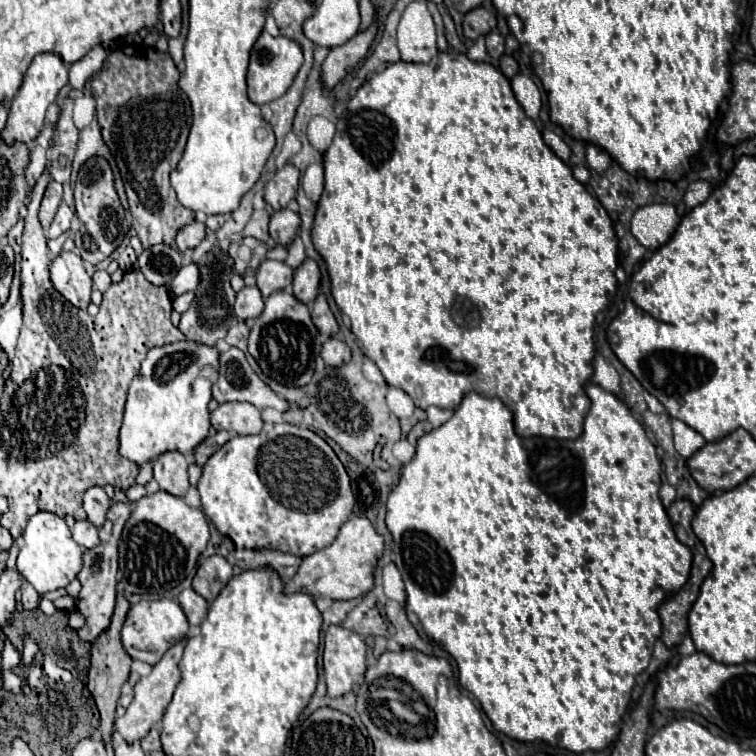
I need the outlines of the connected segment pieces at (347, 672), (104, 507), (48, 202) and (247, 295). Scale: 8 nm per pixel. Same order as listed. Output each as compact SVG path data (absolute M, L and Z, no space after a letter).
M330 626L324 636L324 672L330 698L338 698L354 690L354 684L366 672L366 644L342 626Z
M90 488L84 494L84 510L88 514L88 520L94 526L102 526L106 520L106 512L110 508L110 500L102 488Z
M52 180L48 184L48 188L46 188L46 192L44 192L42 206L40 206L40 214L38 214L40 224L42 224L44 230L50 226L50 220L54 220L54 212L58 210L60 200L62 200L62 184L58 184L58 182Z
M244 286L236 294L236 304L234 312L238 320L248 320L248 318L258 318L264 308L264 298L256 286Z

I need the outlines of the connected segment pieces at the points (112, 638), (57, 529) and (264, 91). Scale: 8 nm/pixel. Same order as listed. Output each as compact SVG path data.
M118 592L116 608L114 608L110 626L92 642L92 666L90 666L90 674L88 674L88 690L92 692L92 696L94 696L96 704L98 704L98 710L100 710L100 730L102 730L102 740L106 740L106 744L112 742L116 702L120 698L122 684L128 680L130 664L132 664L132 658L128 656L128 652L124 650L124 646L120 642L120 630L122 630L122 624L126 620L128 608L130 608L130 604L128 604L126 596L122 592Z
M38 512L28 520L22 538L24 546L20 548L16 566L38 594L66 588L82 570L82 548L72 540L70 528L64 518L52 512Z
M266 30L258 36L258 40L254 42L254 48L250 52L250 66L248 66L248 74L246 74L246 84L248 84L248 98L254 104L268 104L276 98L280 98L290 84L296 78L298 68L302 66L302 50L300 46L286 38L286 36L270 36Z

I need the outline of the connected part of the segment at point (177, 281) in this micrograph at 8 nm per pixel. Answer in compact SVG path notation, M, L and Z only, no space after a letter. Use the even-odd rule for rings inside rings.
M188 264L188 266L180 268L180 272L176 274L176 278L170 284L172 296L180 296L184 292L190 292L196 286L198 286L198 266L196 264Z

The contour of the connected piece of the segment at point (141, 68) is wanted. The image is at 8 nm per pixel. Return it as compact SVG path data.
M126 46L110 52L106 66L90 82L102 136L120 168L130 202L132 228L144 248L154 244L172 246L176 232L194 222L194 212L178 202L168 180L182 158L190 132L190 100L178 88L178 78L180 72L170 54Z

